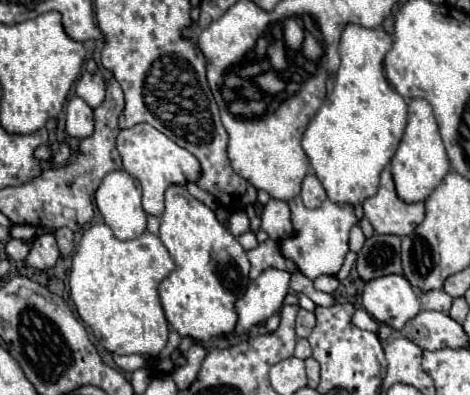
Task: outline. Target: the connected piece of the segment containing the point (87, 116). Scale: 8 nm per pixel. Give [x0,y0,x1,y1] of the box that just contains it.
[67,97,93,139]

